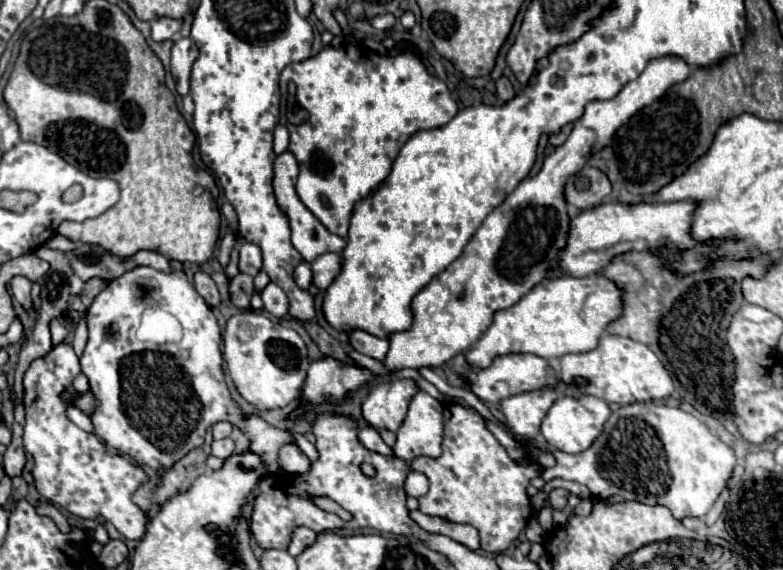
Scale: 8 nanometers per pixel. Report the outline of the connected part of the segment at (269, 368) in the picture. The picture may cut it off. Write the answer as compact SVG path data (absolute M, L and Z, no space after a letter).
M251 310L235 314L227 320L223 334L223 358L239 394L259 410L285 408L291 404L305 382L309 360L301 336L281 324L271 322L263 314Z

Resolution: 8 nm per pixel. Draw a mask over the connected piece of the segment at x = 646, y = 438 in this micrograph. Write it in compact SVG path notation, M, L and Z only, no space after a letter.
M653 402L629 404L629 406L617 408L605 422L601 436L593 442L589 450L581 454L565 454L557 450L553 456L557 464L553 468L547 468L541 474L545 482L553 478L563 478L563 480L573 480L587 486L591 494L601 500L615 494L615 496L623 496L625 500L635 500L651 506L653 504L667 506L677 520L683 520L685 516L703 518L711 510L713 502L717 500L719 492L731 478L733 468L737 464L733 450L717 436L713 436L709 428L703 422L699 422L693 414L683 412L681 408L671 408L671 406L653 404Z

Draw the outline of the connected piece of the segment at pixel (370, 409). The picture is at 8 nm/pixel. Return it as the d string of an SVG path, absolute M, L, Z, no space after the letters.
M391 380L379 382L363 402L363 418L373 428L397 430L407 414L409 400L417 394L413 380Z

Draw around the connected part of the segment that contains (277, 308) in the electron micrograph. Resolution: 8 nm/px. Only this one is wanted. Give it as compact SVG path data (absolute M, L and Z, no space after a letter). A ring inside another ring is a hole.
M267 284L265 286L265 290L261 292L261 298L263 298L263 308L269 312L269 314L273 314L273 316L277 316L277 318L283 318L285 314L287 314L287 310L289 310L289 300L287 300L287 296L285 296L285 292L277 286L277 284Z

